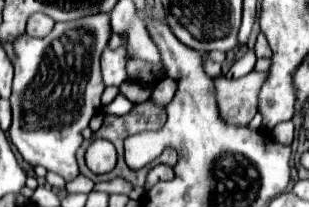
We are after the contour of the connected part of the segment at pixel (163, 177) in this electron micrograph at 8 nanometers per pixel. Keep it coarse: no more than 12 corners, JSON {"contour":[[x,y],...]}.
{"contour":[[156,165],[148,171],[144,189],[174,177],[172,167]]}

